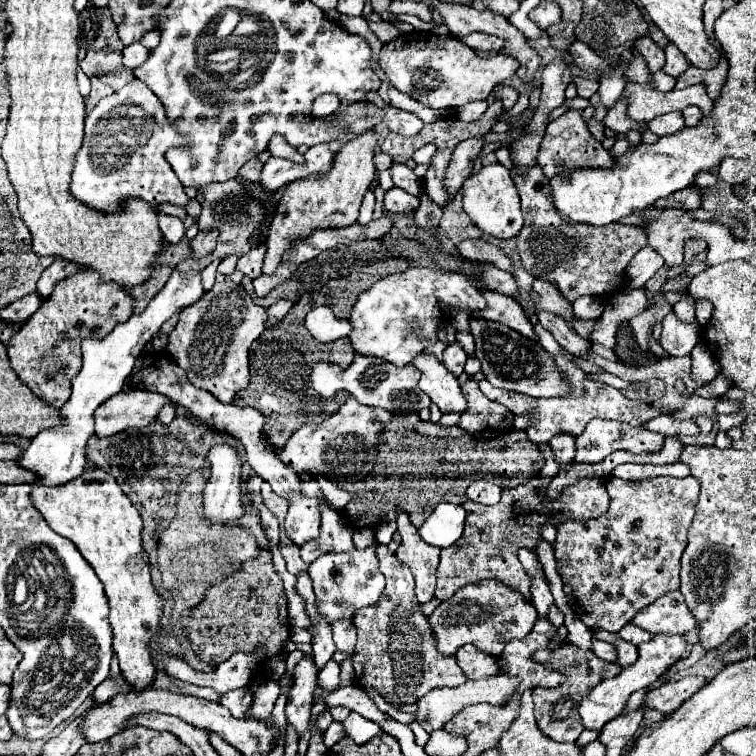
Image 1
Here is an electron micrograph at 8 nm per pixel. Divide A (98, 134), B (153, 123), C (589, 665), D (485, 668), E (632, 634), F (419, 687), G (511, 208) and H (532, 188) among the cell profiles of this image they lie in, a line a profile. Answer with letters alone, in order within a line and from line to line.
A B
C
D
E
F
G
H

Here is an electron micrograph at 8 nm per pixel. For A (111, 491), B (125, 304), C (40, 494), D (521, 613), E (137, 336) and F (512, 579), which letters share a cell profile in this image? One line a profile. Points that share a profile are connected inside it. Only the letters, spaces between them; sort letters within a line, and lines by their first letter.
A C
B
D
E
F

